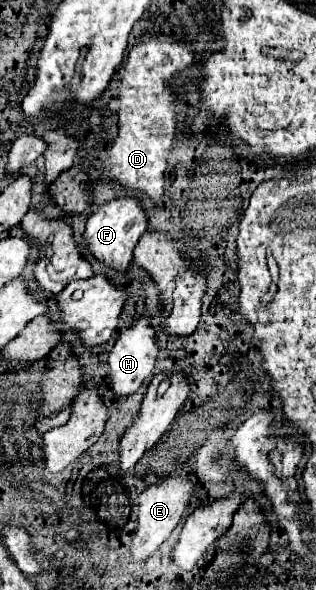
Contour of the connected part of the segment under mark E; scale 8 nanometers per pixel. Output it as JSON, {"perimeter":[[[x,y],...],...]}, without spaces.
{"perimeter":[[[164,479],[162,483],[156,483],[148,487],[140,497],[138,497],[138,517],[136,517],[136,529],[132,531],[132,541],[130,541],[130,561],[132,563],[144,563],[150,559],[160,545],[170,537],[174,527],[180,523],[188,503],[190,503],[190,491],[192,483],[184,479]]]}

